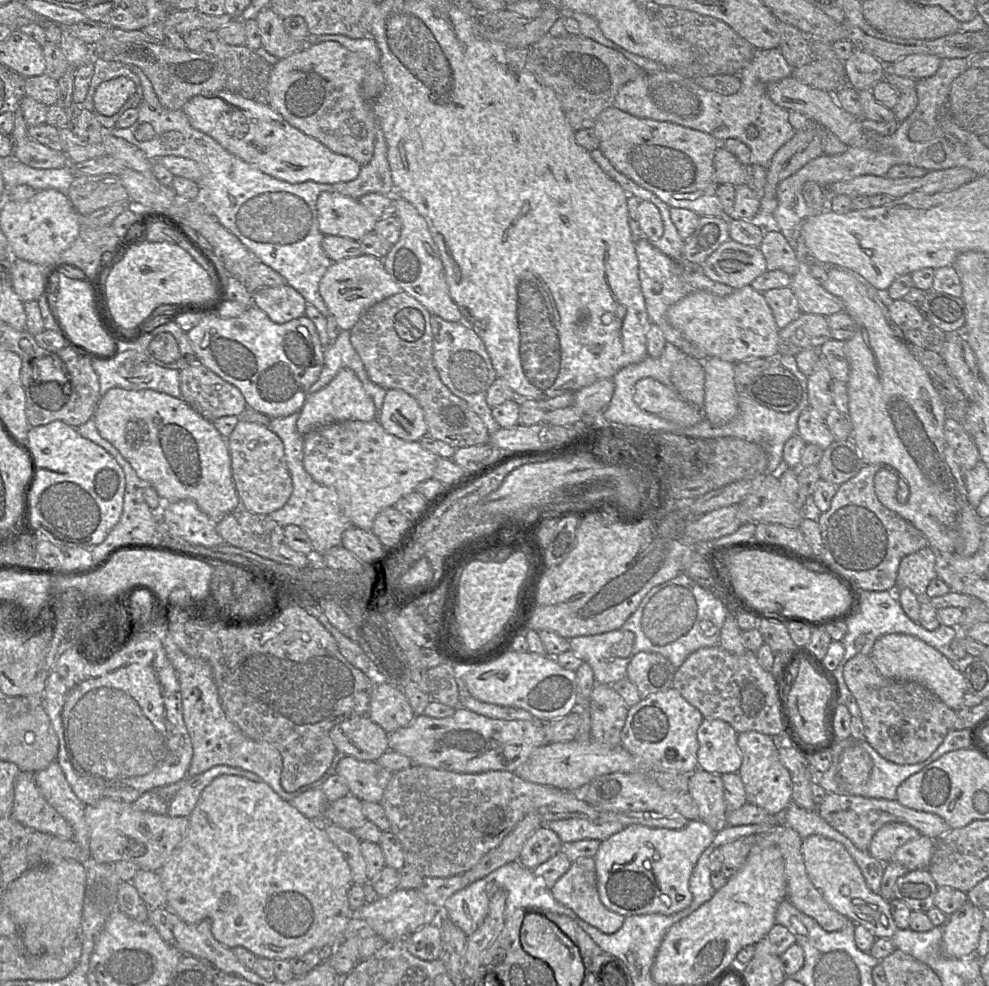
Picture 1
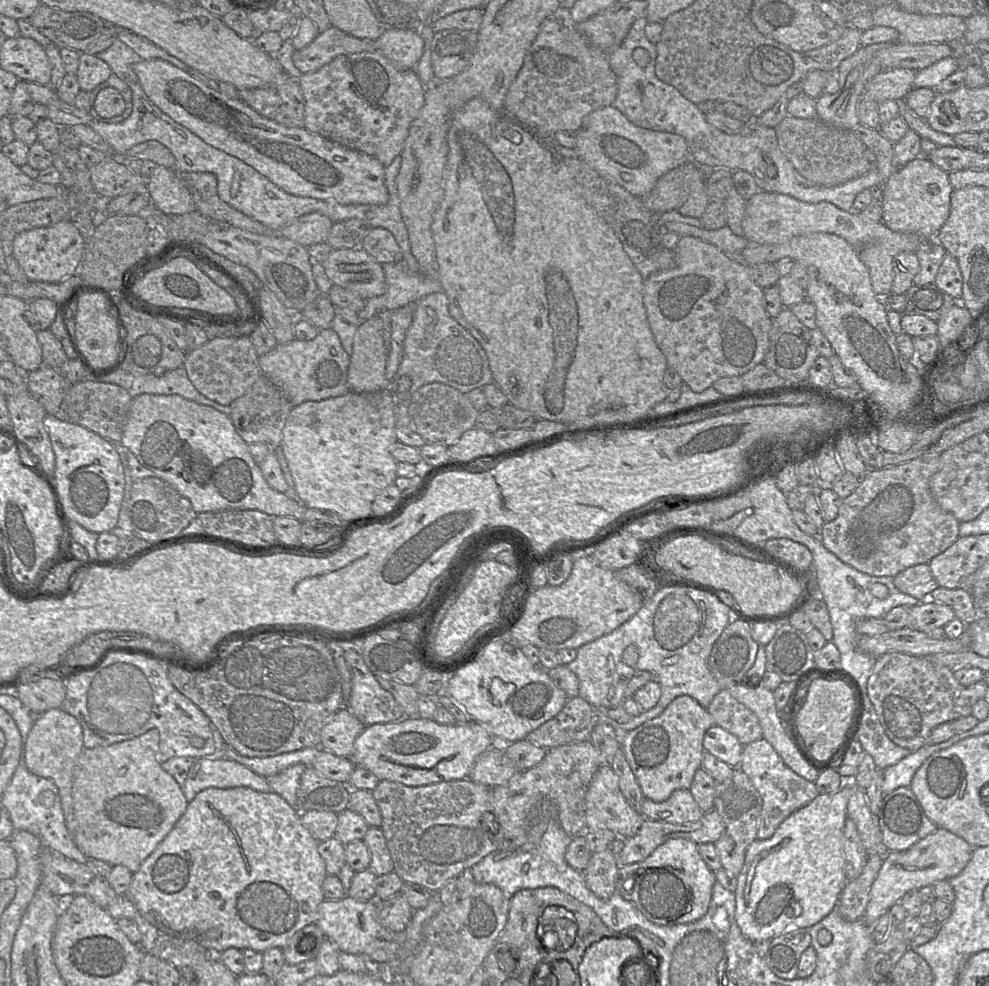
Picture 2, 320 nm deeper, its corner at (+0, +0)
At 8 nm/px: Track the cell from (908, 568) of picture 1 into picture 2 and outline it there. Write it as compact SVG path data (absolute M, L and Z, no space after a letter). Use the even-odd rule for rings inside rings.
M917 564L906 568L893 577L897 589L918 600L939 587L928 564Z

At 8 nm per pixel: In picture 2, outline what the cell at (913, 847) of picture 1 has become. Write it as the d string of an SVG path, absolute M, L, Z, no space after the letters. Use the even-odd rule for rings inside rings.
M938 827L936 831L903 851L890 851L883 858L881 868L873 882L869 894L864 922L871 927L880 916L911 890L919 890L925 886L932 886L937 881L948 880L961 873L968 864L973 847L961 837Z

